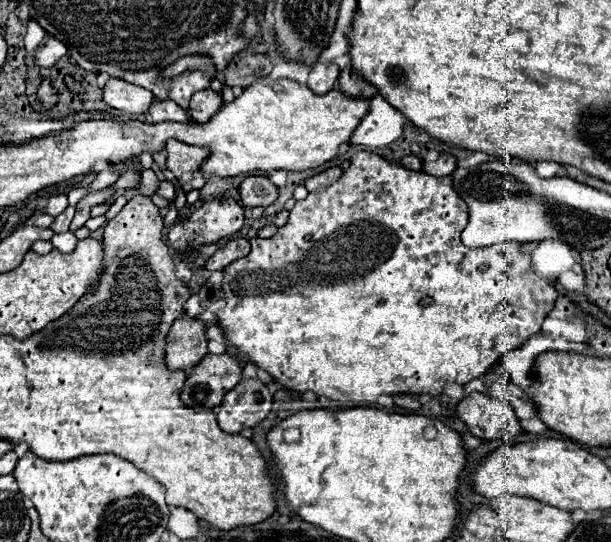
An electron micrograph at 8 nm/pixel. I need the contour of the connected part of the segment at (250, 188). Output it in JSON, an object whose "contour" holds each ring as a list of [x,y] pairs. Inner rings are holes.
{"contour":[[[247,176],[239,186],[241,202],[249,208],[255,206],[269,206],[277,200],[277,186],[269,182],[267,176]]]}

